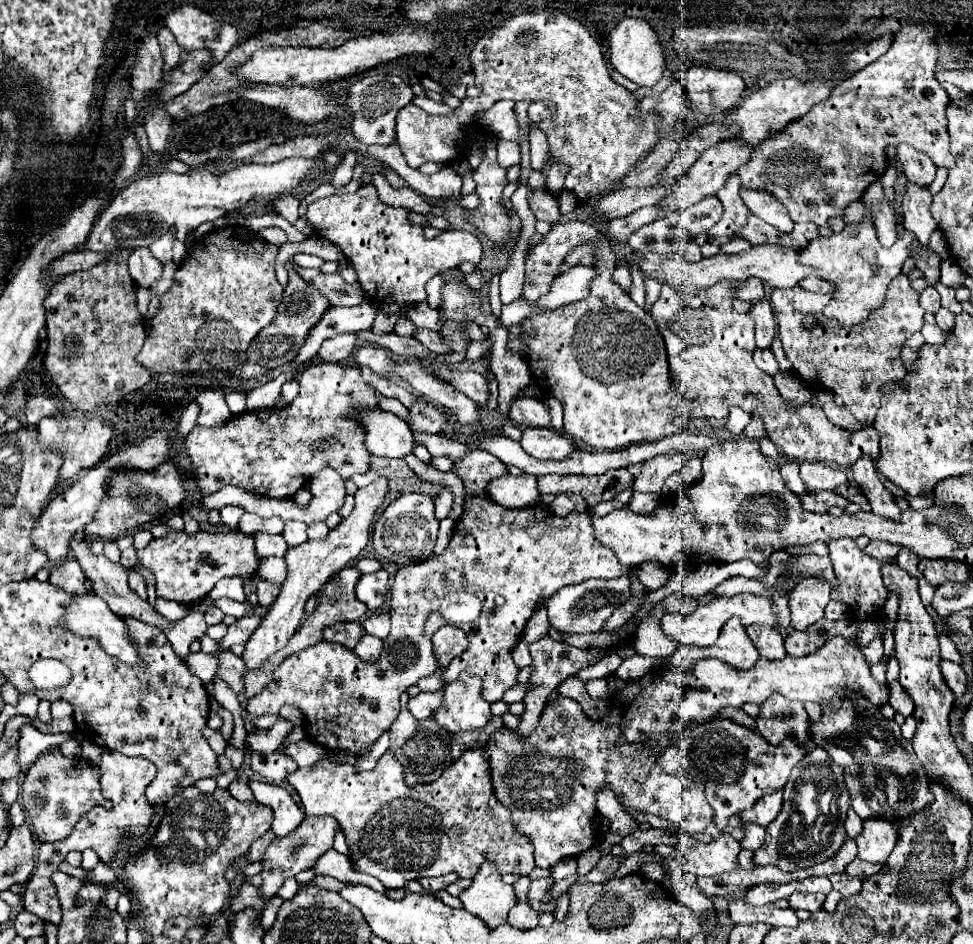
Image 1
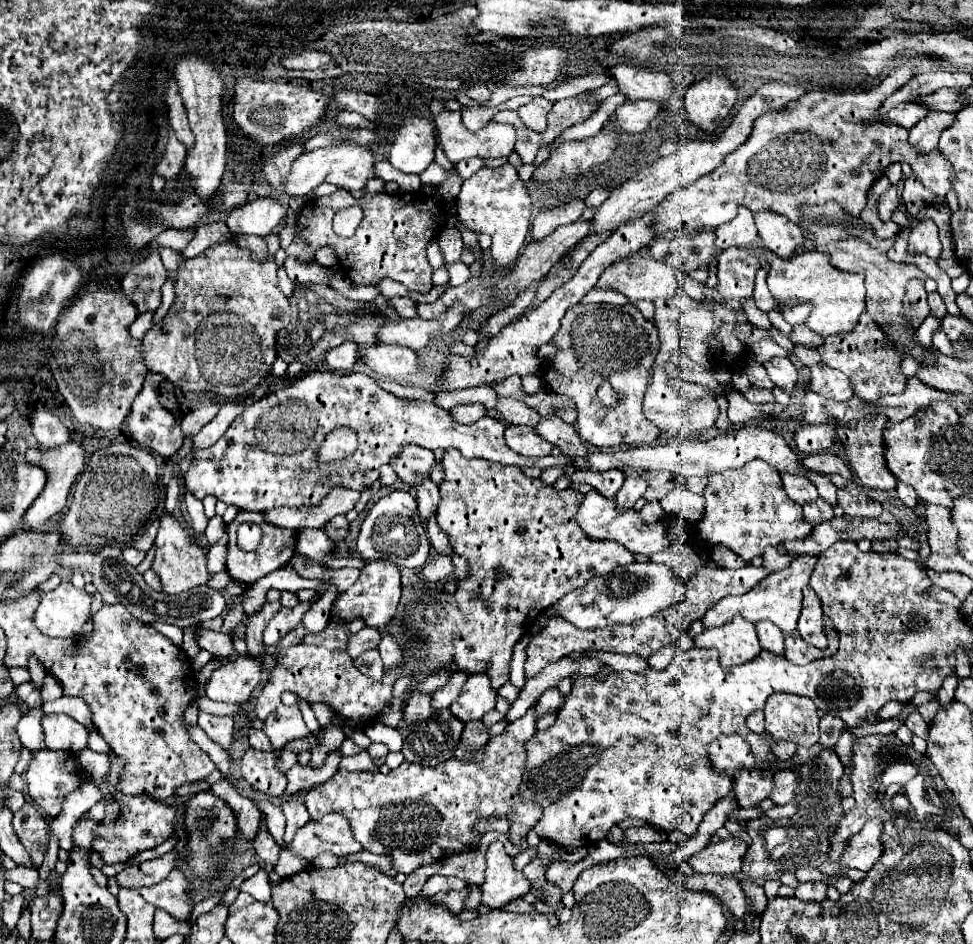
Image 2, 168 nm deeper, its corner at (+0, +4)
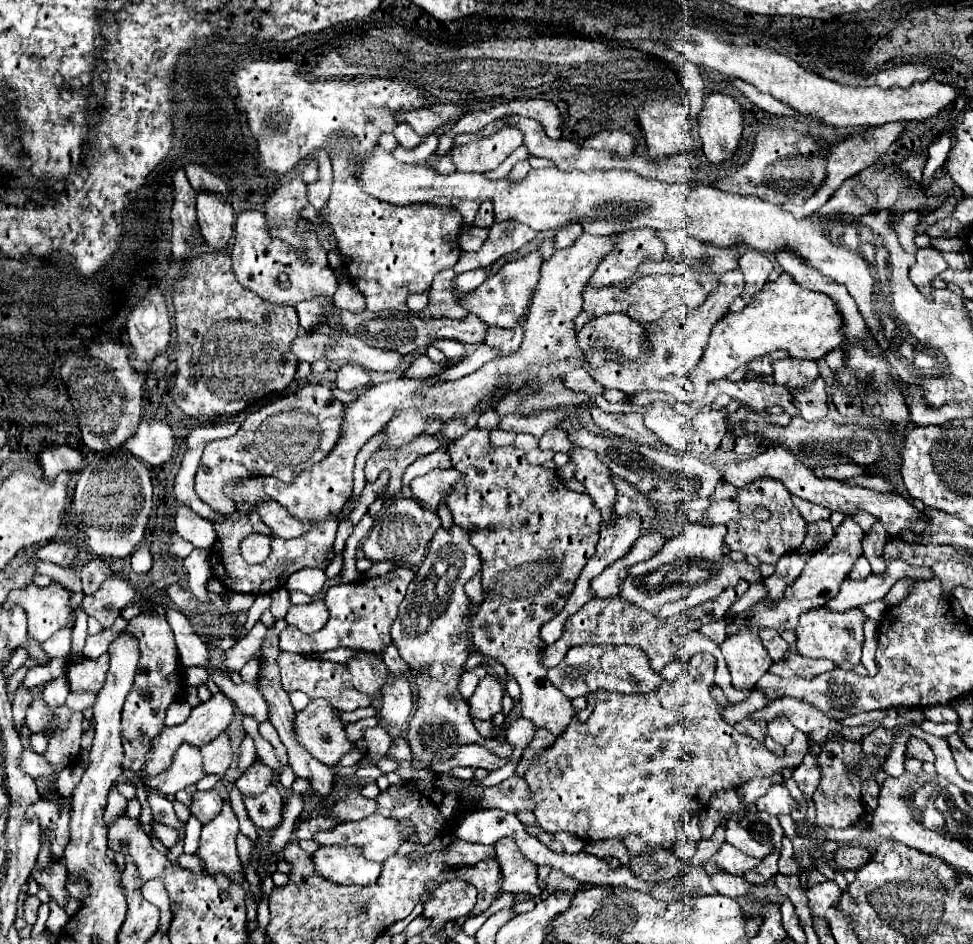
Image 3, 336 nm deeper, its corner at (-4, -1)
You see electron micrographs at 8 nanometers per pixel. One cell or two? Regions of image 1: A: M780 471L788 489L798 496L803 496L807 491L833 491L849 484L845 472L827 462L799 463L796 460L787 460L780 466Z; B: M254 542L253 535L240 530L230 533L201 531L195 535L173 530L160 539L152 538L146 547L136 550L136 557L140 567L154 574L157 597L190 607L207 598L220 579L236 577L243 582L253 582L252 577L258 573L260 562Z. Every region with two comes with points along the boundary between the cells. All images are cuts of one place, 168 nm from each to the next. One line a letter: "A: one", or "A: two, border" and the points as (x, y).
A: two, border (800, 463), (799, 477), (807, 490)
B: one

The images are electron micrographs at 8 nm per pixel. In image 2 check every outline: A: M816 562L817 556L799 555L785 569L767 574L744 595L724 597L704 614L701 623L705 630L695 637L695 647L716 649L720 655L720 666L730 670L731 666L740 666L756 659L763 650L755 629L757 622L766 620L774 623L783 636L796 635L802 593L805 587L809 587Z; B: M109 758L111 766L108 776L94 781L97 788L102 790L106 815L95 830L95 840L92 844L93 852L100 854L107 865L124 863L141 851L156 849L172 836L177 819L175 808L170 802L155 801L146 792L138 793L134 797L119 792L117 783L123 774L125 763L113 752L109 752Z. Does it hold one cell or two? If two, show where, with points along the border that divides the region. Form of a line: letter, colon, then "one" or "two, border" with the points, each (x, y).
A: two, border (754, 624), (742, 615), (737, 615), (726, 624), (705, 628)
B: one

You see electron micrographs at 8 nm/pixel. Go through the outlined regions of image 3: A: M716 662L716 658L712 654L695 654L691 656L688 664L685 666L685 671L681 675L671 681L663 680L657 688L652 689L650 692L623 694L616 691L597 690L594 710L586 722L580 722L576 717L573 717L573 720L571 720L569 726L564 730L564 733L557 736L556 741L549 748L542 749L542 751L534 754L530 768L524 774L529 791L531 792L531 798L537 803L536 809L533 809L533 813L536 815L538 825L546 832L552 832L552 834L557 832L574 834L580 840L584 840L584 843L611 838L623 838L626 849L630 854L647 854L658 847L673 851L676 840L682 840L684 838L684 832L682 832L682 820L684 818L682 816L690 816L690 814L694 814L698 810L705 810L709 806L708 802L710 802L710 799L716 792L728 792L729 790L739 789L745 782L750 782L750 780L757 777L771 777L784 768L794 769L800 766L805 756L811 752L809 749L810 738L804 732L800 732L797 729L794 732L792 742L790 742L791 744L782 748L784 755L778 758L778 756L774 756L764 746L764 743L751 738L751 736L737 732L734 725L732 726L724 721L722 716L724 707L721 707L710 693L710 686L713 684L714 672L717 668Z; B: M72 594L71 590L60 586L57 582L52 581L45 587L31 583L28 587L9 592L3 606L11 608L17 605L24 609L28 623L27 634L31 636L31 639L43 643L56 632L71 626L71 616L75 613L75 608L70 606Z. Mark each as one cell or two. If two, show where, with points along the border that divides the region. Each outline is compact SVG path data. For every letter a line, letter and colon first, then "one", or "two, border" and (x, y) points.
A: one
B: one

